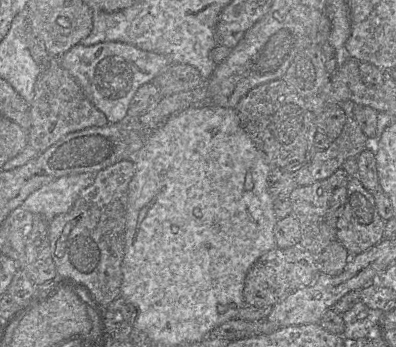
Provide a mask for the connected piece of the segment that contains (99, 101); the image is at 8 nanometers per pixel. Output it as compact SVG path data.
M102 42L93 46L77 44L59 57L59 63L106 116L109 124L118 124L127 117L129 104L142 85L150 83L171 64L177 64L166 56L123 42Z

